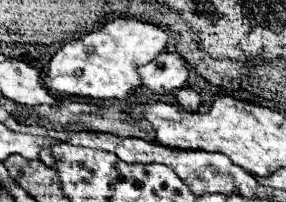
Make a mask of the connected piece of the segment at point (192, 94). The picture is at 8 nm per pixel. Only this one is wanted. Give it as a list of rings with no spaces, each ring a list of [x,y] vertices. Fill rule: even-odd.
[[[181,88],[181,90],[175,90],[173,94],[175,94],[179,106],[183,106],[183,110],[195,112],[199,108],[199,104],[201,104],[201,98],[193,88]]]

